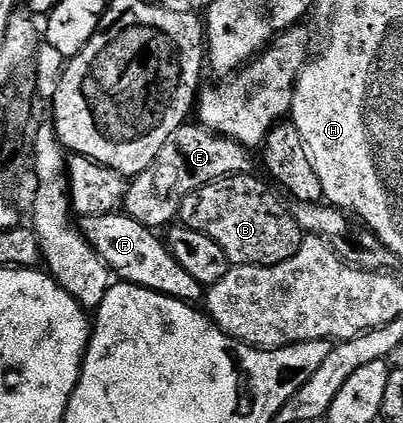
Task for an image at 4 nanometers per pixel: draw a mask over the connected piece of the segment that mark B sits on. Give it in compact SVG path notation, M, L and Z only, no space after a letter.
M253 174L224 176L222 180L216 180L187 194L181 204L180 223L219 242L219 246L223 246L223 254L227 254L229 263L233 266L271 266L287 262L287 258L301 249L303 233L287 204L285 208L286 201L264 179L256 180L255 177Z

